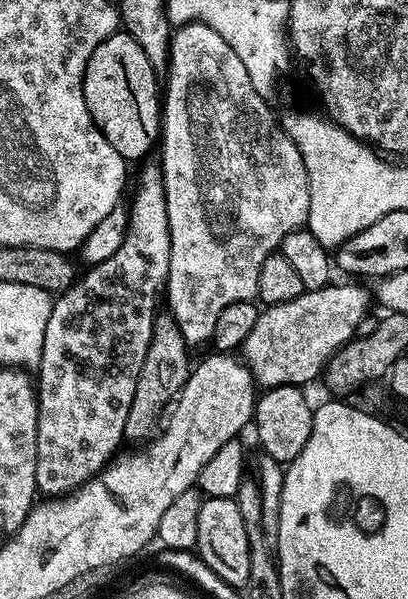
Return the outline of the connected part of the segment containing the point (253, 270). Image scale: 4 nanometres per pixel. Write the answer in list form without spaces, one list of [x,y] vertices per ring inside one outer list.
[[[191,23],[181,26],[170,38],[170,60],[164,74],[164,104],[160,109],[160,150],[162,158],[162,178],[166,187],[168,203],[168,227],[170,228],[170,270],[164,290],[164,301],[170,304],[168,310],[178,325],[182,337],[190,347],[202,345],[211,340],[216,327],[216,319],[220,319],[220,311],[228,307],[228,303],[254,301],[258,296],[260,283],[260,267],[264,267],[264,259],[281,246],[282,240],[290,232],[301,230],[306,225],[308,203],[310,202],[310,180],[304,167],[304,159],[292,143],[292,139],[282,128],[279,118],[269,109],[267,98],[256,95],[256,87],[252,87],[252,79],[248,79],[248,71],[244,71],[244,63],[240,63],[240,55],[212,31],[212,27]]]

